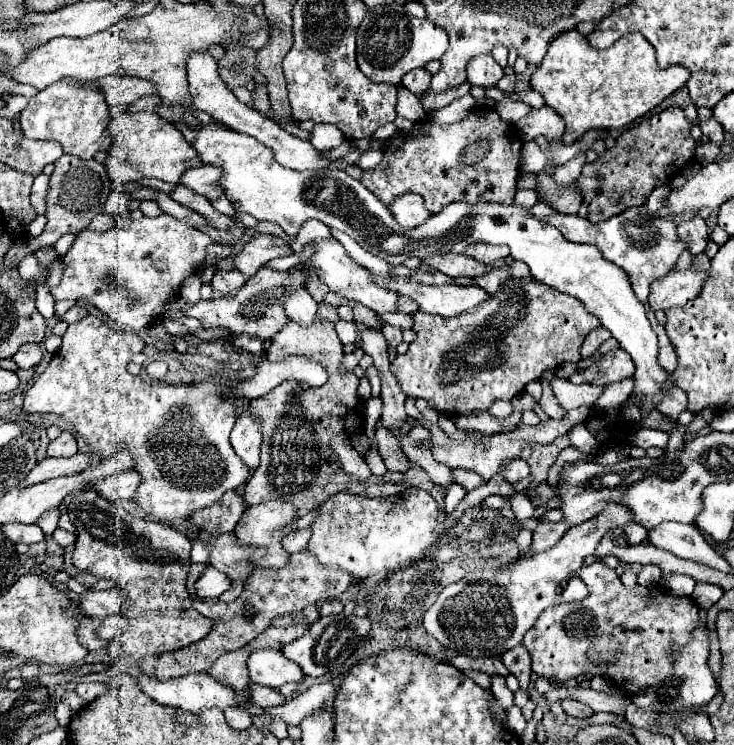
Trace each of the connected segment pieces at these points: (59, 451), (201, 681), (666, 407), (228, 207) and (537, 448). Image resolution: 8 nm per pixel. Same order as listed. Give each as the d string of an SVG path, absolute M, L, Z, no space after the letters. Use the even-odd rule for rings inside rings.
M64 429L60 437L48 445L48 457L70 457L76 451L78 451L78 443L68 429Z
M138 673L136 685L144 695L148 695L156 703L170 705L170 707L180 707L180 709L192 711L192 713L202 711L202 709L212 709L212 707L226 709L226 707L232 707L232 705L248 705L250 703L250 693L248 691L242 695L240 701L236 701L236 691L232 687L224 687L222 683L218 683L208 673L192 673L192 675L178 677L178 679L168 679L168 681L158 681L158 679L148 677L146 673Z
M670 389L662 399L660 403L656 405L656 409L664 415L668 415L670 419L676 419L684 409L686 409L686 403L688 403L688 397L682 389Z
M202 165L202 167L194 167L194 169L186 171L186 175L182 175L182 185L192 189L194 193L206 197L216 211L220 211L228 217L234 217L236 213L232 209L232 203L228 201L224 189L218 185L220 177L222 177L220 167Z
M558 437L554 443L550 445L538 445L538 443L530 443L528 447L522 449L522 459L530 465L530 475L532 475L532 483L526 489L528 497L534 499L536 491L540 487L540 483L546 483L548 479L548 469L556 463L556 457L560 455L560 451L564 451L566 447L570 447L570 437Z

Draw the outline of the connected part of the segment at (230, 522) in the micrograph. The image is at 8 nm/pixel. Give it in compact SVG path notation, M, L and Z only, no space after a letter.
M228 491L218 503L198 511L198 515L192 515L190 521L196 525L196 529L204 533L230 533L234 531L242 511L246 509L244 497L238 491Z

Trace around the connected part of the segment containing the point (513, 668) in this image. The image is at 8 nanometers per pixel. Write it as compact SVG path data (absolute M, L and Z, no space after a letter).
M518 645L518 647L512 647L510 651L506 651L506 655L502 655L502 663L506 665L506 669L518 677L520 681L520 689L522 691L528 691L528 685L530 685L530 675L532 675L532 669L530 669L530 653L524 645Z

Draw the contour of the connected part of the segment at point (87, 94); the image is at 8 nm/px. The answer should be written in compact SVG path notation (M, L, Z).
M62 79L42 91L38 91L28 107L20 113L20 127L28 139L44 139L58 141L68 155L76 155L80 159L91 159L98 151L110 151L114 145L114 137L110 135L110 111L106 97L98 87L90 87L84 81Z

